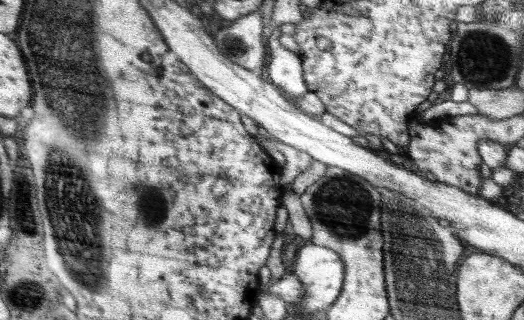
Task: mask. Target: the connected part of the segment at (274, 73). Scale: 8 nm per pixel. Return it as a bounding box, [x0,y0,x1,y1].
[263,37,308,97]

